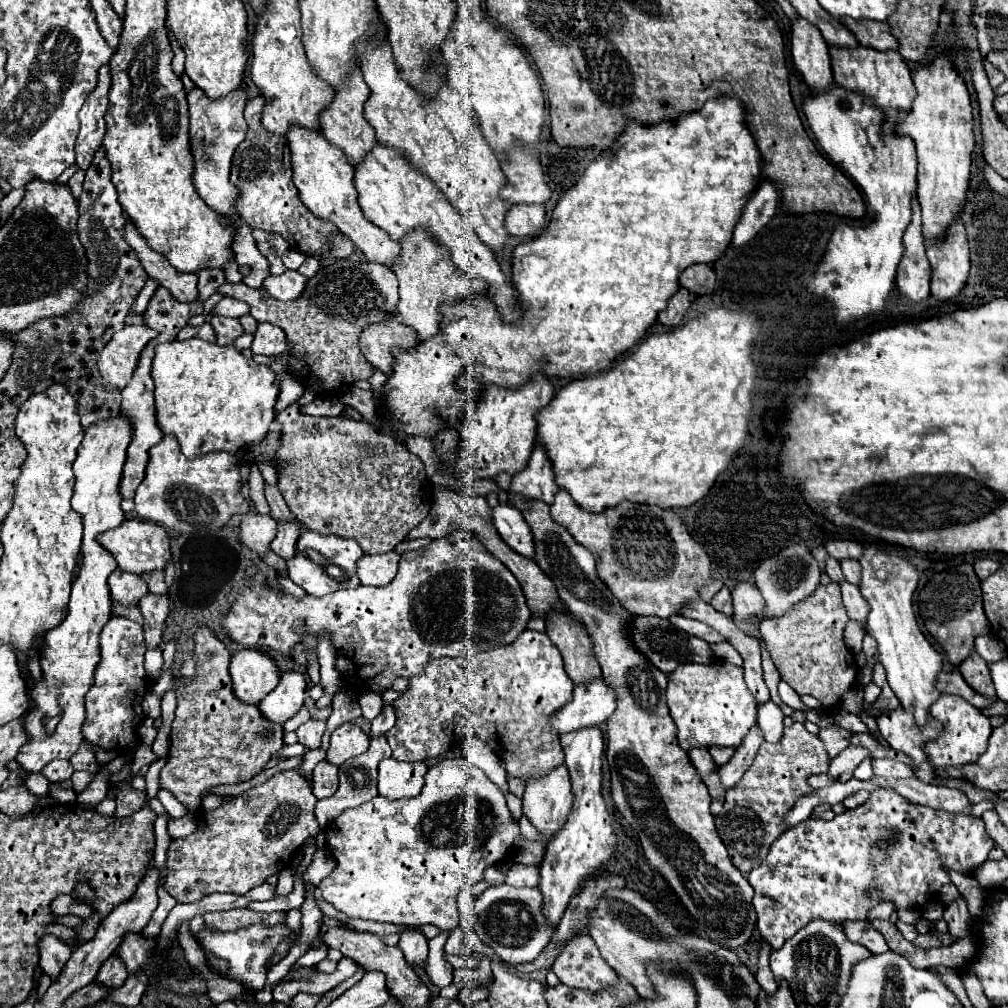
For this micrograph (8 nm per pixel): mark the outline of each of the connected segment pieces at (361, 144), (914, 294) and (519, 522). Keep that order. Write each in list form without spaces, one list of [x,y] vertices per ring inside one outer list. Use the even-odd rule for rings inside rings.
[[[356,68],[348,76],[346,84],[336,92],[336,96],[334,96],[332,104],[326,108],[326,112],[322,112],[322,132],[324,132],[326,140],[330,140],[330,144],[338,146],[346,154],[348,164],[354,168],[378,144],[376,136],[374,136],[374,128],[364,118],[364,102],[366,100],[368,100],[368,86],[362,80],[360,68]]]
[[[914,198],[912,204],[912,222],[904,232],[904,256],[898,264],[898,276],[896,276],[896,284],[898,290],[904,298],[908,298],[910,302],[918,304],[924,302],[930,296],[930,264],[926,258],[926,250],[924,250],[924,238],[922,238],[922,222],[920,222],[920,206]]]
[[[500,504],[492,508],[492,522],[502,536],[502,540],[522,556],[534,556],[534,540],[530,526],[522,518],[522,512],[510,504]]]

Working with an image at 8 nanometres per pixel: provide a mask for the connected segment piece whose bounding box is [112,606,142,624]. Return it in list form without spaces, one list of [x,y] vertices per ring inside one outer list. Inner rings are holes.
[[[118,606],[118,608],[112,608],[112,612],[118,614],[118,616],[126,616],[126,618],[130,618],[130,620],[142,624],[142,614],[138,612],[136,606],[130,606],[130,608],[122,608],[122,606]]]

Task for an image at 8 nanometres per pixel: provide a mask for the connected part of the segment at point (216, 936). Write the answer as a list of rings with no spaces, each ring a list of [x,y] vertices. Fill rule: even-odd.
[[[254,924],[254,926],[248,926],[248,928],[242,928],[238,932],[210,932],[210,930],[202,930],[198,934],[198,942],[200,946],[210,952],[210,954],[216,954],[224,960],[228,960],[230,964],[230,970],[228,970],[228,976],[242,982],[246,988],[250,990],[262,990],[264,988],[264,982],[266,982],[266,962],[268,958],[274,954],[274,948],[276,944],[280,942],[280,938],[284,936],[290,936],[290,944],[294,944],[296,940],[296,934],[290,934],[290,930],[286,928],[286,924],[278,924],[276,928],[266,928],[262,924]],[[264,938],[270,938],[270,944],[262,944]]]

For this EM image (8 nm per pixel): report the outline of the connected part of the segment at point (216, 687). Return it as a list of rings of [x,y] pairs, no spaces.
[[[206,626],[194,632],[194,658],[196,658],[194,680],[190,680],[190,684],[180,684],[176,688],[178,708],[170,732],[170,752],[166,758],[166,766],[160,772],[160,786],[170,790],[178,798],[178,802],[190,808],[190,812],[200,810],[200,802],[208,794],[208,790],[224,784],[240,784],[252,780],[266,768],[268,760],[284,748],[282,724],[266,720],[266,716],[260,714],[260,708],[256,704],[242,704],[238,696],[234,696],[228,672],[230,650]]]

